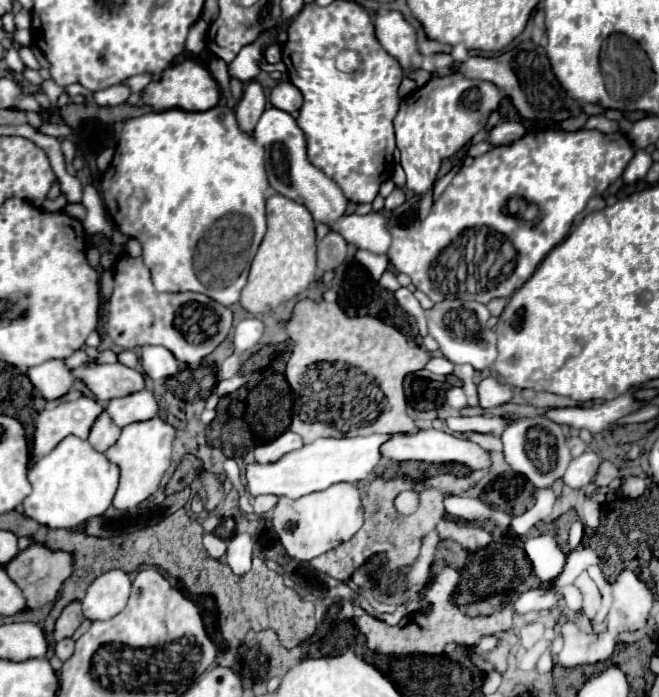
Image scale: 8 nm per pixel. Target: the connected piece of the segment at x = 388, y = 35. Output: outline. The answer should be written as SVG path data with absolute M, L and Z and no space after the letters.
M399 11L377 13L375 35L383 49L401 63L403 71L419 69L423 57L417 51L415 29L403 19Z

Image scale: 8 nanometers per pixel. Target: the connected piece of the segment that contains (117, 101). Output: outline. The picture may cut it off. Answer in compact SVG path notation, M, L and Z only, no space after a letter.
M113 85L105 91L97 91L95 93L95 103L105 107L105 105L121 105L127 101L127 97L131 95L131 89L127 85Z

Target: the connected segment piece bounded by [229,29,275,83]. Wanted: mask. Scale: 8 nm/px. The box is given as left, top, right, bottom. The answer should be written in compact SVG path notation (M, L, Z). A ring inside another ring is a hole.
M275 29L263 33L255 43L241 49L241 53L235 57L235 61L229 65L231 77L237 77L239 81L247 83L249 79L255 79L259 73L259 59L263 53L263 43L275 39Z

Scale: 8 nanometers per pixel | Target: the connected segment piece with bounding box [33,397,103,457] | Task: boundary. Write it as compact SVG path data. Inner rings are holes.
M81 397L75 401L57 401L55 405L51 405L51 409L43 409L35 425L33 455L47 455L67 435L87 439L91 425L101 411L103 407L89 397Z

